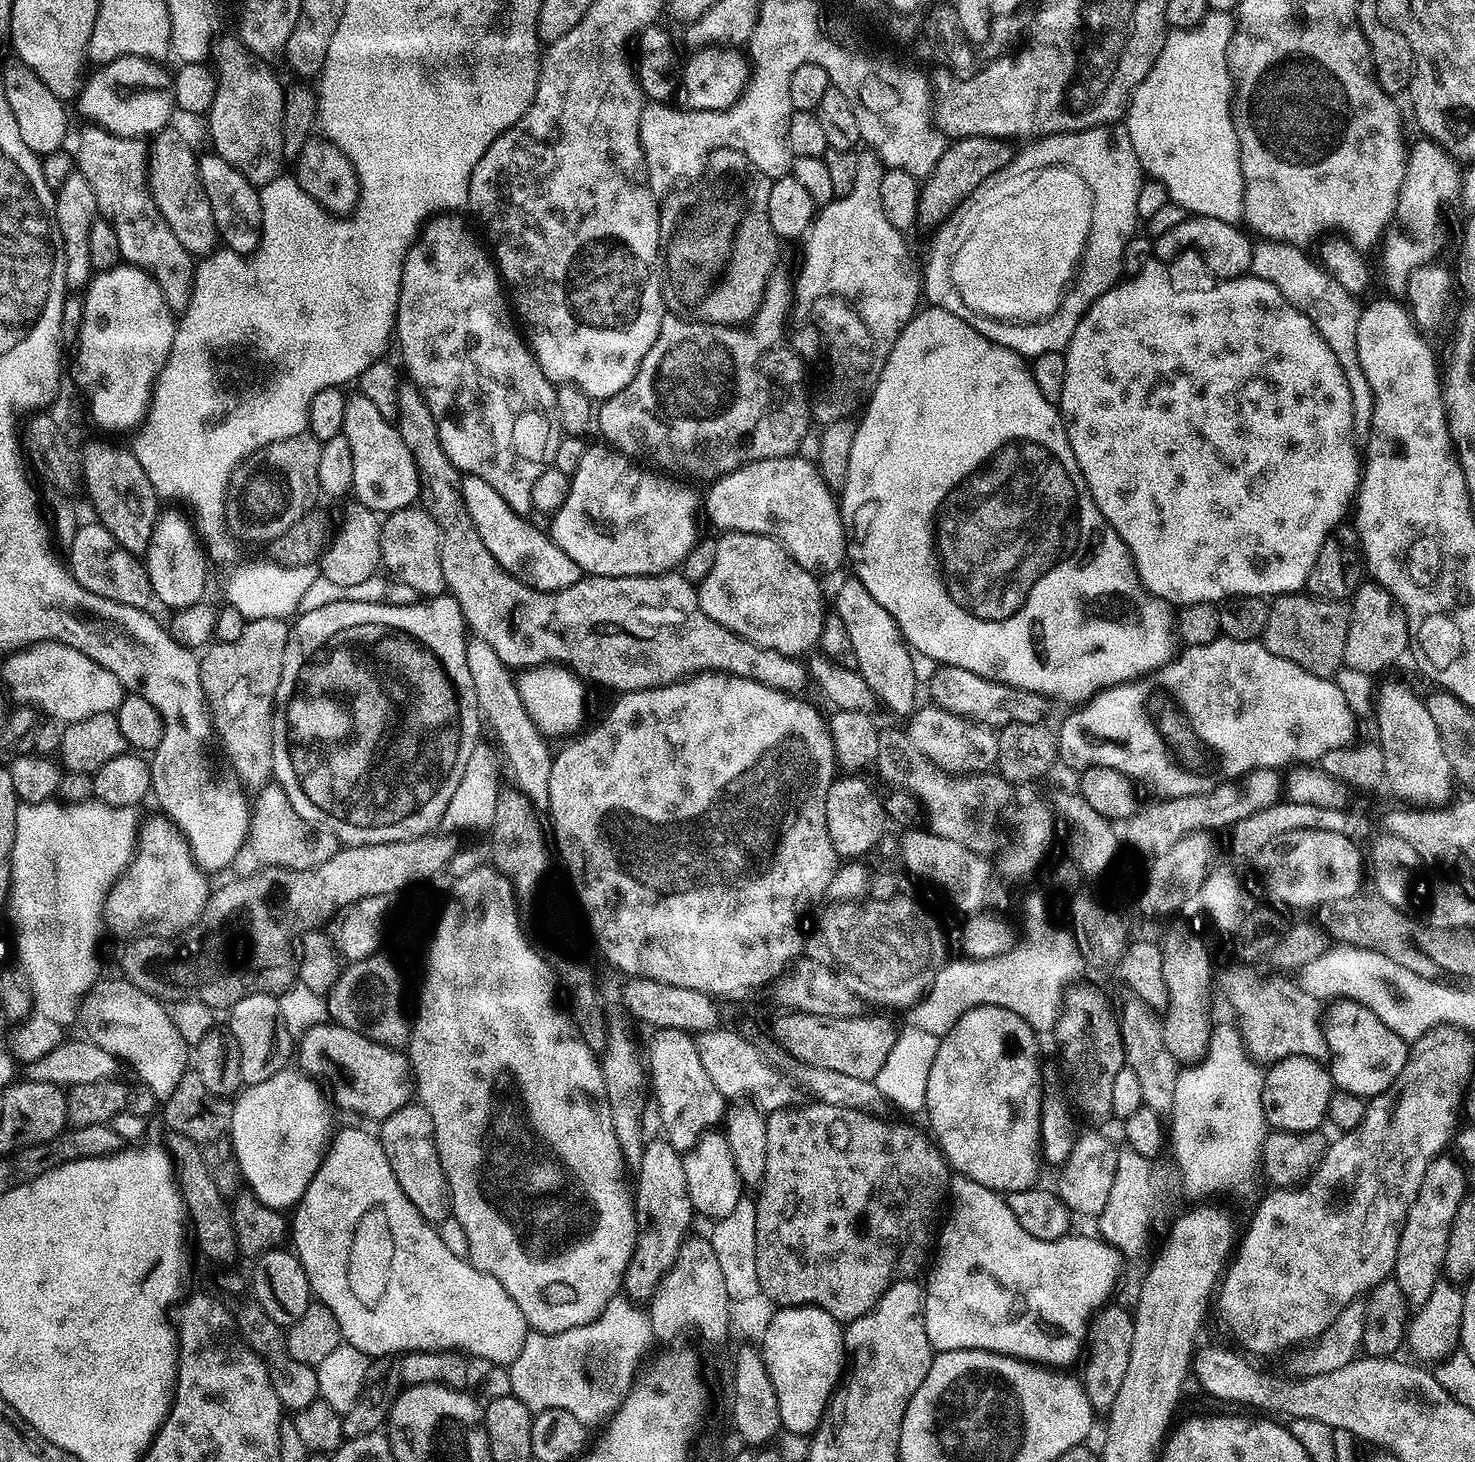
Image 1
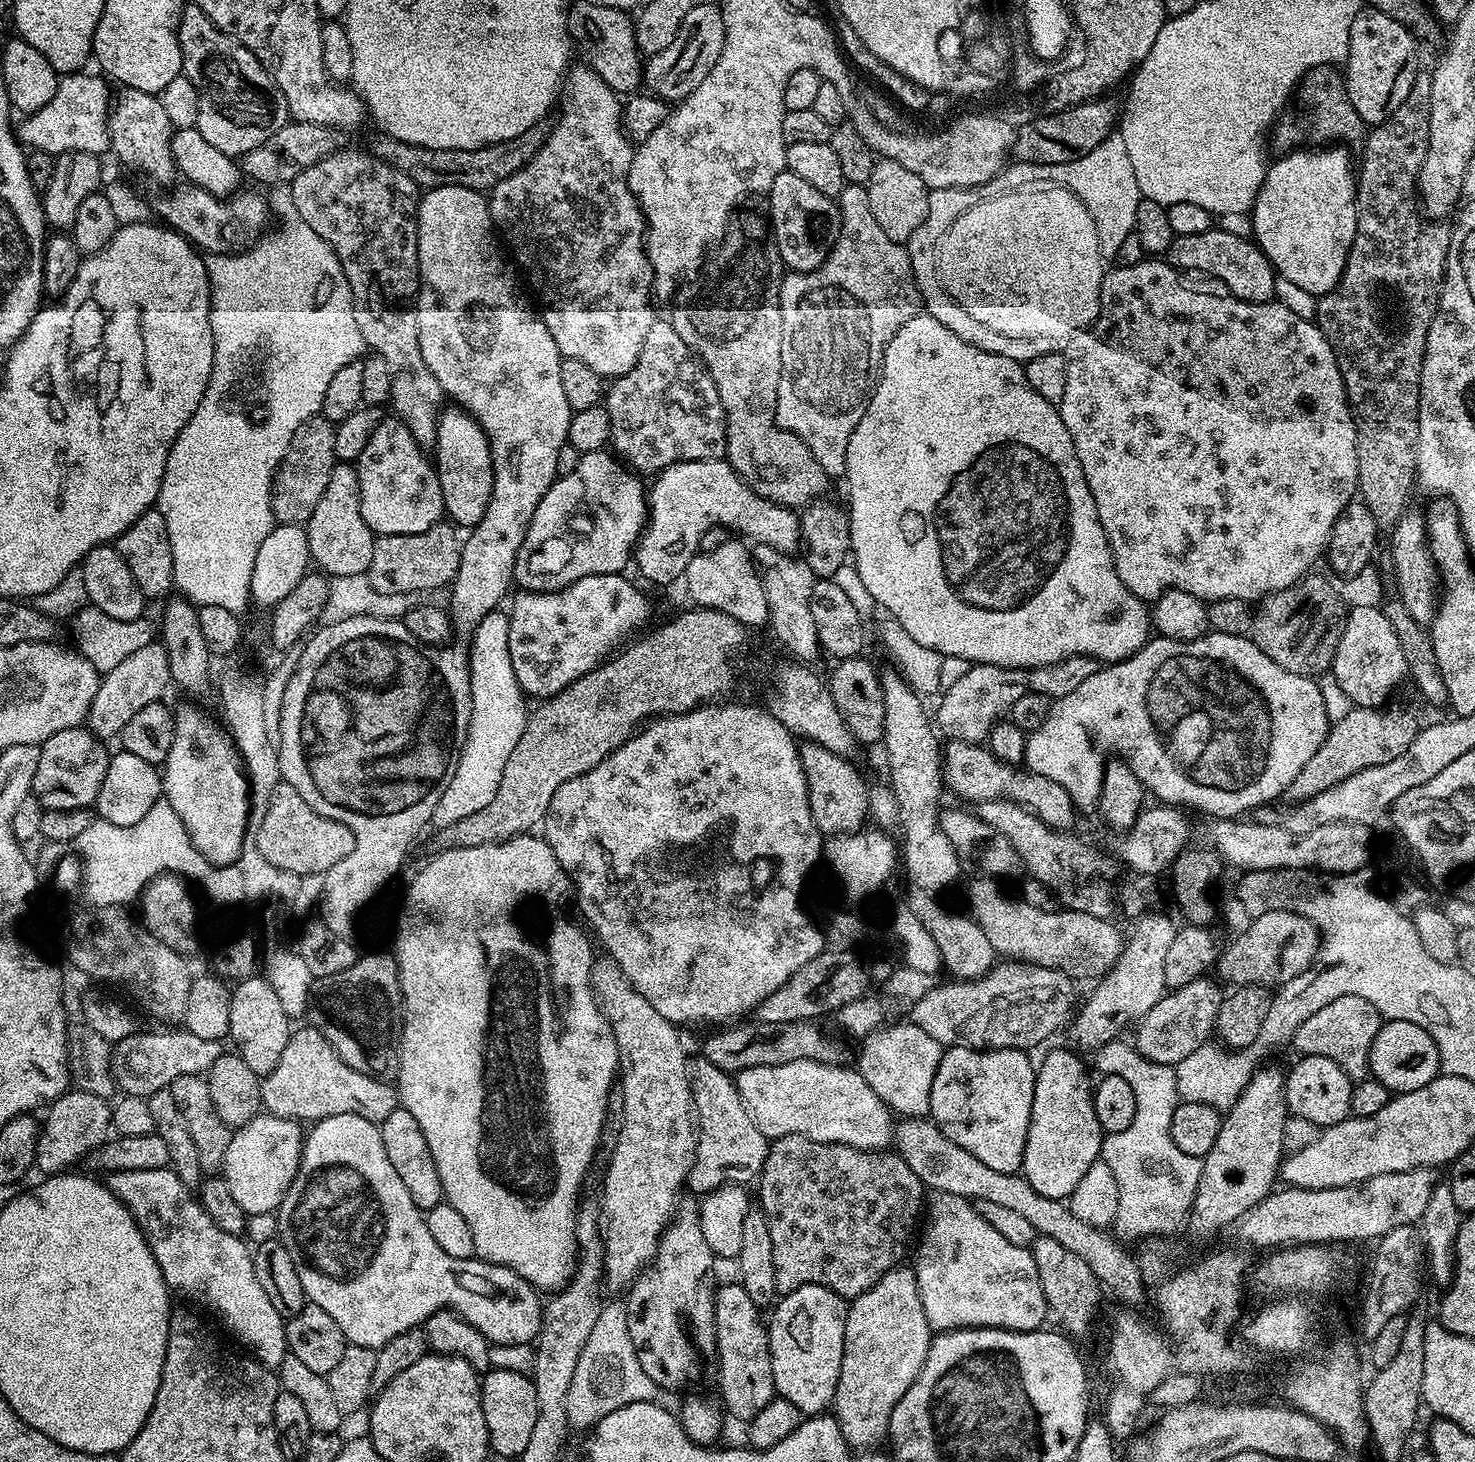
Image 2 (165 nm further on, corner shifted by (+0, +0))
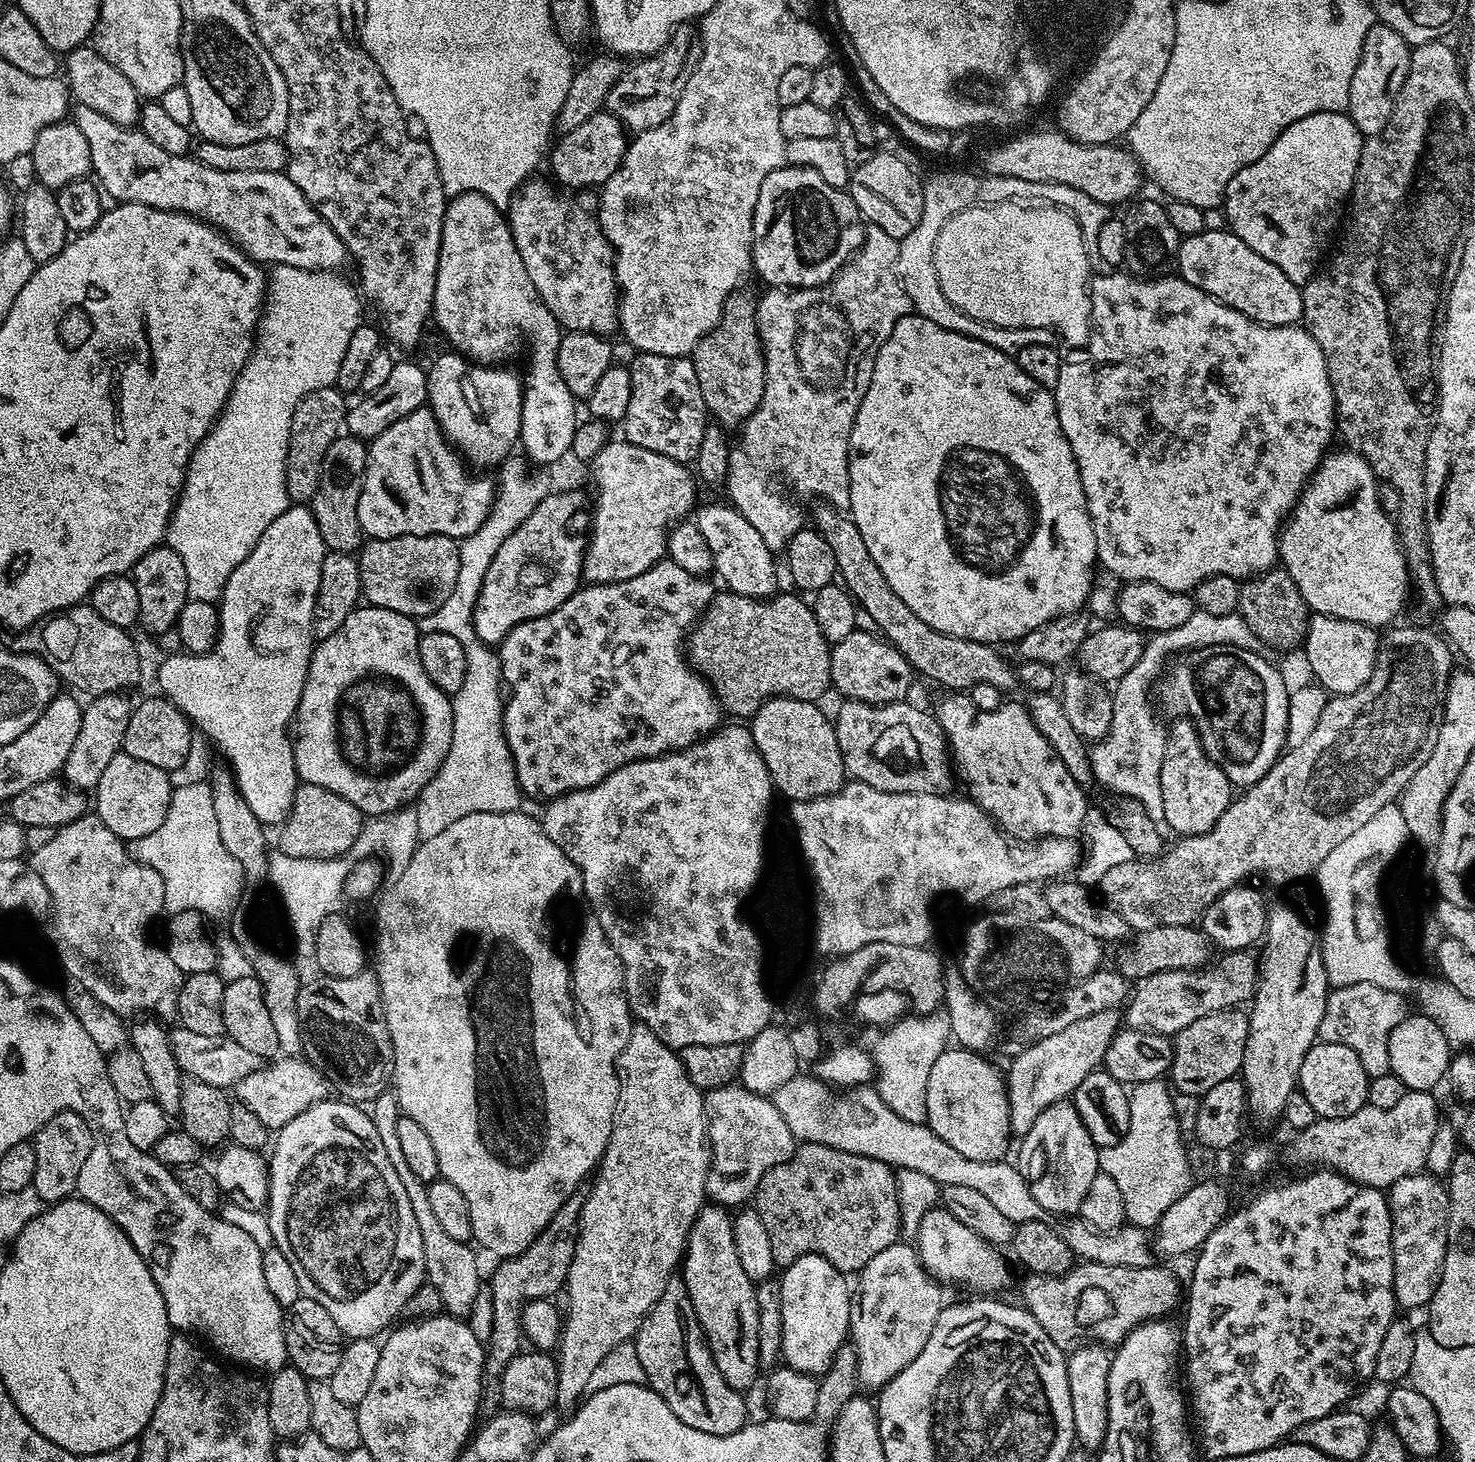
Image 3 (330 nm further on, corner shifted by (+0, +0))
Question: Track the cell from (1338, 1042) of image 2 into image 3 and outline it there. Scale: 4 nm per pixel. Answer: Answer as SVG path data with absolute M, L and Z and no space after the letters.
M1373 984L1332 988L1328 993L1326 1014L1322 1014L1319 1039L1325 1044L1338 1042L1338 1046L1350 1046L1350 1050L1358 1054L1358 1062L1362 1062L1362 1070L1366 1070L1369 1078L1386 1074L1390 1066L1390 1034L1405 1018L1404 1000L1401 993L1387 992Z

